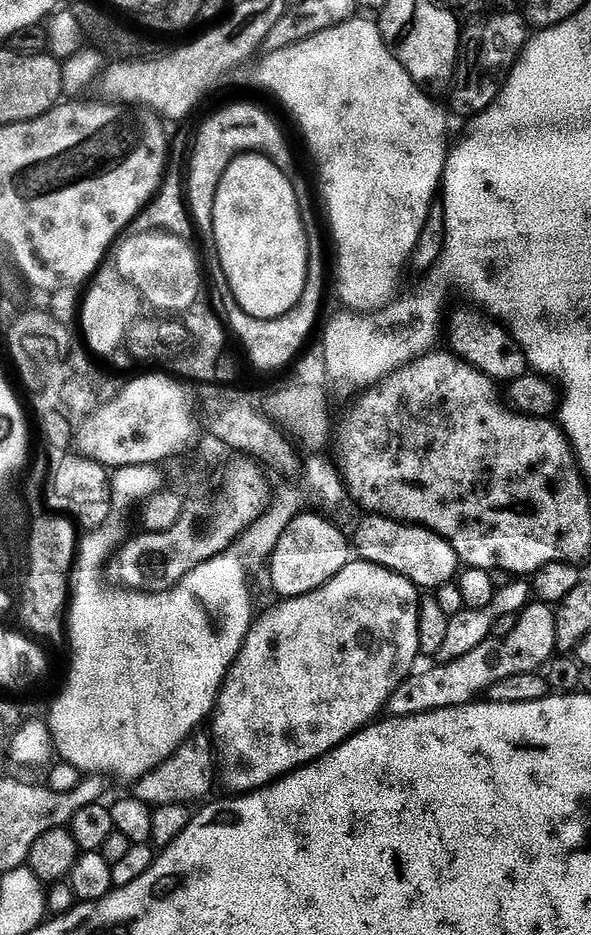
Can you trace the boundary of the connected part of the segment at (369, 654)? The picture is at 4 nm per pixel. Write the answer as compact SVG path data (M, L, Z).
M359 558L349 560L333 580L326 582L318 590L314 590L305 596L299 596L293 600L281 599L280 604L273 606L269 612L264 612L255 617L252 629L248 637L244 639L242 650L232 663L232 669L228 672L224 684L220 688L220 696L216 700L216 707L210 717L212 732L218 739L224 740L232 736L232 792L243 794L254 792L258 788L265 788L267 784L273 784L280 777L295 772L297 768L303 768L305 764L313 764L315 760L321 760L328 753L344 744L356 735L356 733L373 723L388 707L388 700L398 690L398 686L407 676L413 675L416 660L421 659L420 647L418 646L418 614L422 599L421 589L411 584L402 574L386 570L377 564L371 564Z

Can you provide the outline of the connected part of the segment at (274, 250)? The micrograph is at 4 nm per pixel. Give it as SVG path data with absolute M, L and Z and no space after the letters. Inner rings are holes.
M247 152L230 162L214 198L213 232L210 236L216 240L215 259L219 260L240 309L258 320L277 320L294 310L308 281L308 232L300 217L296 188L288 179L289 173L280 169L280 165L269 156Z

